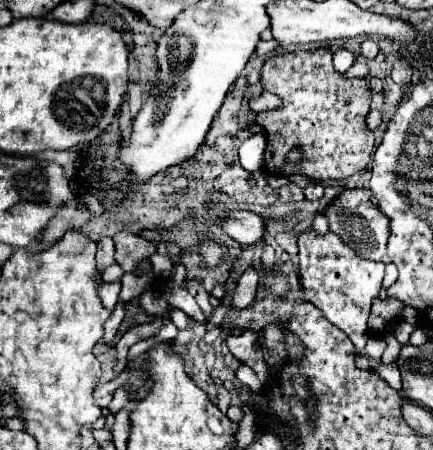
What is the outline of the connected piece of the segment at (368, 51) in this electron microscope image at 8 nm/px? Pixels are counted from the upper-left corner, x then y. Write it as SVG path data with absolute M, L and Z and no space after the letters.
M363 40L361 46L359 46L359 54L369 62L377 56L377 52L379 52L379 46L377 46L375 40Z

